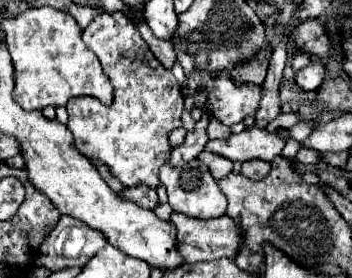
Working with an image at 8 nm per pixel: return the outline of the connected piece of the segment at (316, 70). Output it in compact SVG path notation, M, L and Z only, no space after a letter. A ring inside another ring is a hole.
M310 61L296 73L294 79L304 91L316 91L322 85L324 75L326 75L326 65L322 61Z

